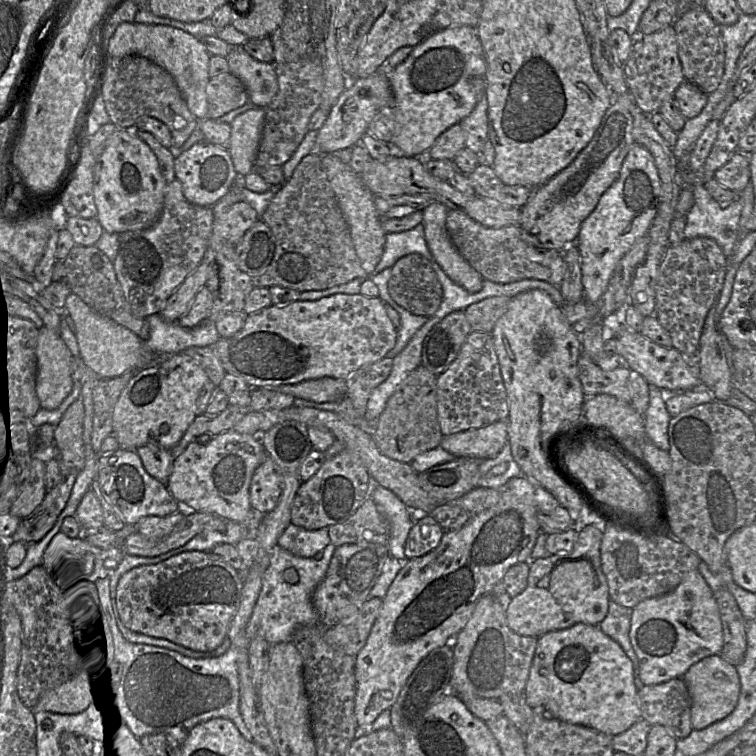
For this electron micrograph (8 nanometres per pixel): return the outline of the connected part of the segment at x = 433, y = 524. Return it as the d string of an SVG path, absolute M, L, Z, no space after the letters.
M431 516L412 522L404 546L405 558L410 560L426 555L438 547L443 535L443 529Z

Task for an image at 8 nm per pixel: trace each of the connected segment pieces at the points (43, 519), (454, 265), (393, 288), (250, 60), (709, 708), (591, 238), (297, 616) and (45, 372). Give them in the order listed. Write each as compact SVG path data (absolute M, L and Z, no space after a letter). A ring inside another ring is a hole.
M58 452L58 464L60 469L60 482L58 483L58 485L56 485L52 490L47 491L42 503L32 512L32 514L30 514L28 517L24 519L21 519L21 522L18 525L18 528L16 529L12 537L9 540L5 540L5 541L13 541L13 542L20 541L24 543L32 543L34 541L40 540L41 538L44 538L54 527L59 515L61 514L61 512L66 506L66 503L70 497L73 485L75 483L76 477L79 473L79 471L76 470L75 467L71 465L66 465L65 461L63 461L59 457L59 452Z
M434 202L424 209L425 239L430 251L445 273L455 283L471 293L481 290L483 277L459 253L446 228L449 209L441 202Z
M419 253L400 258L388 280L391 298L414 315L431 317L443 299L443 287L431 262Z
M232 46L226 59L230 73L243 83L249 100L266 108L278 92L275 63L254 59L243 46Z
M721 654L708 656L692 665L682 677L691 696L691 724L694 730L702 730L730 715L740 696L740 679L736 666L726 661Z
M634 143L622 163L617 180L603 193L596 208L580 227L576 245L581 255L583 298L585 301L593 304L598 302L605 292L617 264L635 242L648 233L658 212L661 192L661 181L652 154L645 147Z
M330 543L322 552L316 553L314 558L293 555L277 544L269 550L270 564L263 573L253 615L246 626L246 636L252 639L259 636L270 645L274 645L291 642L294 633L302 627L320 624L319 614L312 603L312 595L326 575L334 550L335 546ZM289 568L295 569L299 576L295 584L289 584L284 580L284 571Z
M44 327L36 345L35 389L41 408L54 410L73 388L70 361L72 354L58 333Z

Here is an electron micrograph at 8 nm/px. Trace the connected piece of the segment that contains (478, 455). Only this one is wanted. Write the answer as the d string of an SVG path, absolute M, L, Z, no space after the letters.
M496 421L477 429L443 436L439 447L455 458L467 457L479 460L497 456L505 443L509 441L507 421Z

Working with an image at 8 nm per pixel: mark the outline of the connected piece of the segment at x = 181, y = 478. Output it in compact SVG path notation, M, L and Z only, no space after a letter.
M230 429L204 443L190 443L178 457L174 458L166 486L179 502L181 513L187 514L193 511L212 513L243 525L254 511L249 496L252 476L266 457L267 453L260 438Z

